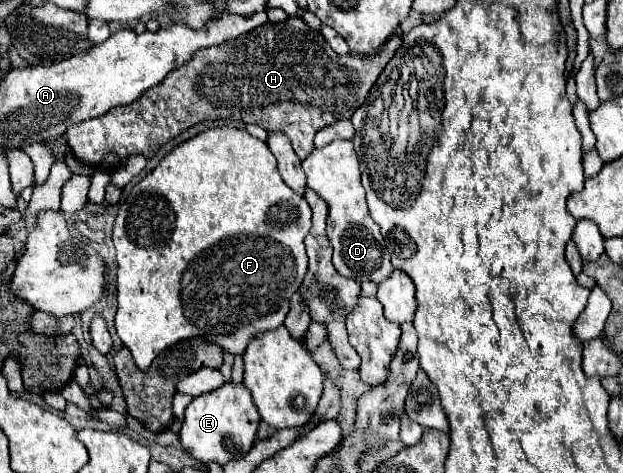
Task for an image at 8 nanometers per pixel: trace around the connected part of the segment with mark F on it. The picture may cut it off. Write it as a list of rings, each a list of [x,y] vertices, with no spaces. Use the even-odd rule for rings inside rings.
[[[212,127],[196,137],[188,139],[186,143],[174,147],[156,167],[150,171],[138,185],[132,187],[130,195],[124,199],[124,203],[118,209],[118,217],[114,221],[114,247],[116,247],[116,261],[118,261],[118,311],[116,311],[116,331],[122,339],[124,347],[132,351],[132,357],[136,365],[144,371],[152,363],[152,359],[172,343],[178,343],[180,339],[190,337],[202,337],[210,343],[222,347],[230,355],[242,355],[246,351],[248,341],[262,331],[276,329],[284,323],[284,317],[290,309],[290,297],[300,287],[306,269],[308,259],[304,251],[304,237],[310,231],[310,217],[312,211],[308,207],[308,201],[302,195],[296,195],[280,177],[276,159],[270,153],[268,145],[260,139],[252,137],[246,129],[234,129],[234,127]]]

